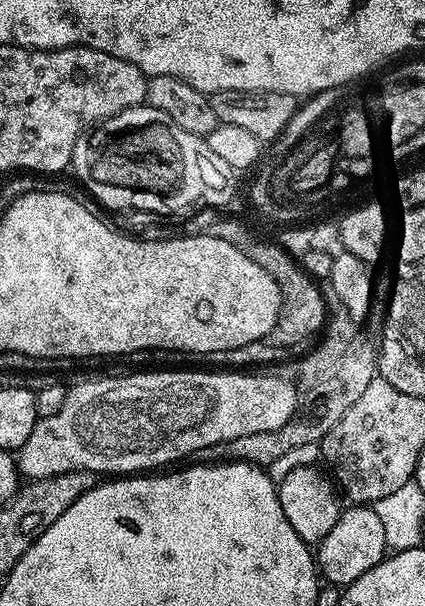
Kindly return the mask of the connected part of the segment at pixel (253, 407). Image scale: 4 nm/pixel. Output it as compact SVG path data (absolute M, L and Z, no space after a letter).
M180 367L175 370L177 373L171 373L171 368L162 369L161 373L132 371L129 377L96 377L71 386L62 407L54 415L40 417L34 431L30 431L30 439L18 450L19 472L32 481L69 473L71 469L85 469L97 475L140 475L171 466L171 461L199 454L211 445L242 439L242 435L255 435L258 431L275 431L282 423L274 417L280 413L293 417L298 408L298 395L290 395L284 389L287 381L274 378L272 383L270 375L263 371L187 373L187 368Z

